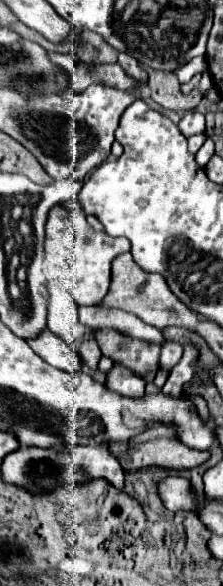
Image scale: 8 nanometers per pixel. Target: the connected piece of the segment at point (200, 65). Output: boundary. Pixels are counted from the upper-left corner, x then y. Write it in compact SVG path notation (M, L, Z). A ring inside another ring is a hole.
M199 56L199 58L189 60L189 62L183 66L183 70L175 72L175 76L179 78L179 82L189 82L195 74L203 74L205 70L207 70L207 62L205 62L203 56Z

